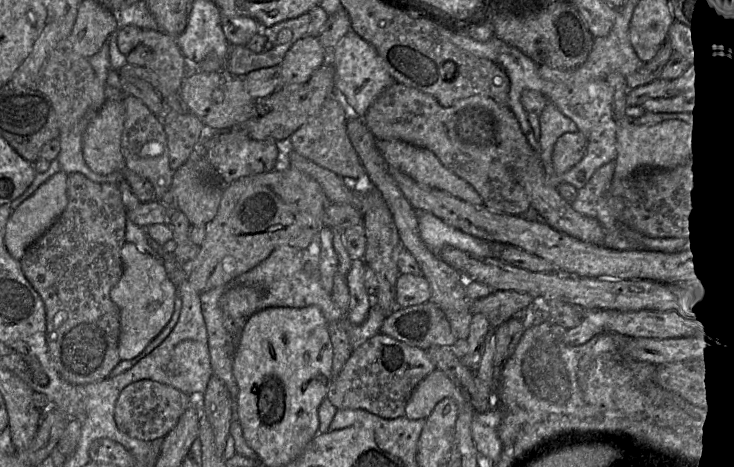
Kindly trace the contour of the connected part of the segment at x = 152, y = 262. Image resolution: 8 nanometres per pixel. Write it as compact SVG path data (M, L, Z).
M126 242L121 249L123 275L111 289L110 298L120 312L118 354L121 360L137 357L169 322L175 302L176 287L169 279L160 258L142 253Z

